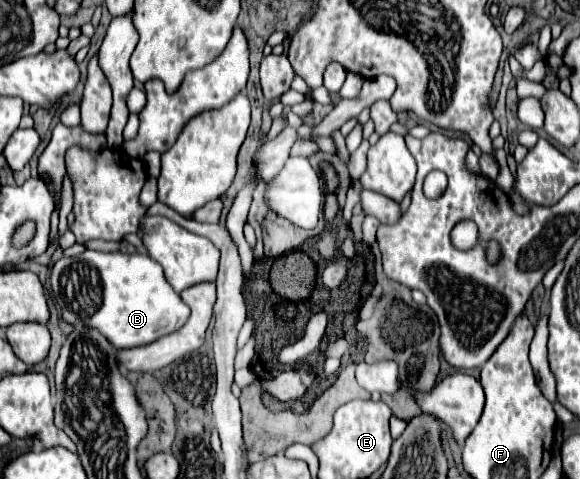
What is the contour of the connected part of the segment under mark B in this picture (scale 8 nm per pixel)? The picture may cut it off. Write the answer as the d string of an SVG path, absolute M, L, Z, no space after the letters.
M88 249L76 257L62 257L52 267L50 285L64 321L82 321L100 329L116 349L148 345L178 331L190 317L188 305L168 285L164 269L142 253L126 255Z

